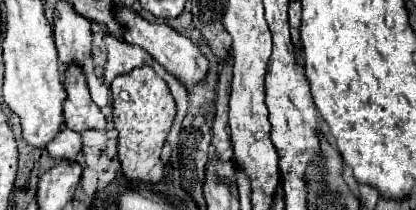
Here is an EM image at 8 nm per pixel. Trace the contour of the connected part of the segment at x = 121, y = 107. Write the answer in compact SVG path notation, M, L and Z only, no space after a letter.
M140 66L130 74L114 78L114 82L110 84L110 92L114 98L112 116L114 128L118 130L118 160L122 164L122 174L128 180L158 184L164 176L160 152L176 114L174 98L166 82L150 66Z

